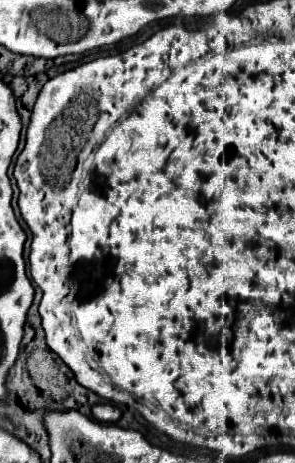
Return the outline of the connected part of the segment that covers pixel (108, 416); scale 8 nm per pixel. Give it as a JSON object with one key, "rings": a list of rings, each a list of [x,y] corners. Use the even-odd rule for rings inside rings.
{"rings":[[[95,404],[93,406],[93,418],[97,418],[99,422],[115,424],[121,418],[121,408],[115,404]]]}

